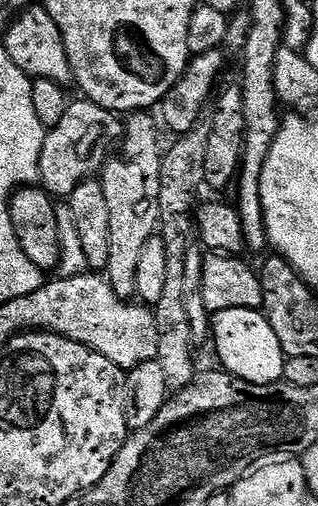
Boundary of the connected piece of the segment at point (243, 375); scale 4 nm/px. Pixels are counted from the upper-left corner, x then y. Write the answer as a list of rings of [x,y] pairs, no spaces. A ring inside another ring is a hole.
[[[226,309],[217,312],[212,319],[212,342],[216,345],[216,351],[221,361],[223,370],[237,376],[239,379],[250,381],[251,384],[268,385],[279,383],[283,380],[286,356],[284,350],[275,336],[274,329],[265,318],[261,310],[250,309]]]

